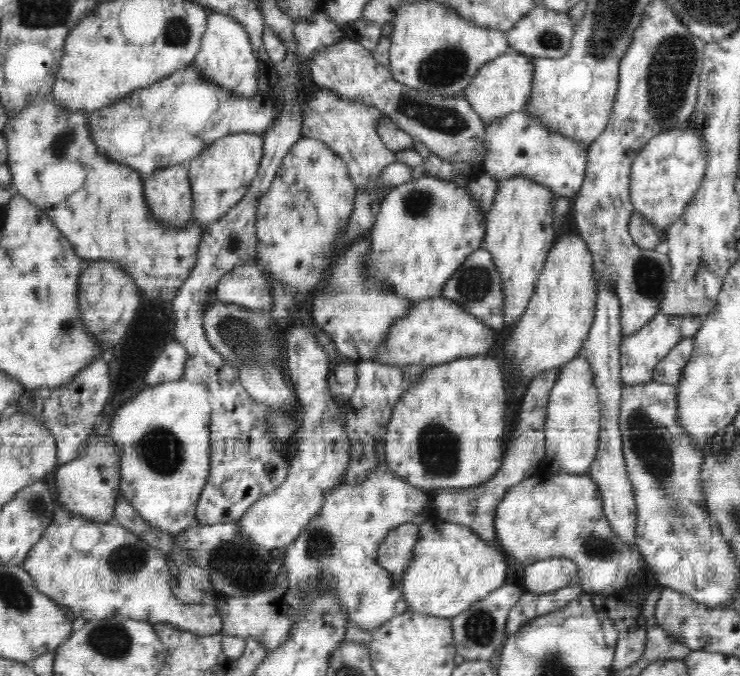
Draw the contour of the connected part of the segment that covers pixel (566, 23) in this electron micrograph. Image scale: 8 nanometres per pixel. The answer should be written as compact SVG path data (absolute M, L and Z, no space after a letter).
M542 3L537 4L530 12L527 12L512 28L509 28L507 35L510 51L529 55L531 58L560 58L564 57L571 48L574 27L568 13L556 12Z

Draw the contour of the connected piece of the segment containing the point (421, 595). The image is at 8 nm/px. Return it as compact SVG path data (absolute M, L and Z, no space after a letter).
M430 519L419 526L418 542L414 546L414 558L404 570L400 589L408 603L408 611L450 619L470 608L477 600L488 596L493 590L498 590L506 580L506 572L508 572L506 554L502 552L496 539L488 543L480 539L478 534L468 526Z

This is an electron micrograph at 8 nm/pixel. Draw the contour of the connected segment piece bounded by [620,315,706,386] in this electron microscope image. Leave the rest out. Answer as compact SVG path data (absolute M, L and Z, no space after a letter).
M661 316L652 318L634 334L623 336L620 342L622 383L633 386L653 381L656 365L683 339L694 338L706 317Z

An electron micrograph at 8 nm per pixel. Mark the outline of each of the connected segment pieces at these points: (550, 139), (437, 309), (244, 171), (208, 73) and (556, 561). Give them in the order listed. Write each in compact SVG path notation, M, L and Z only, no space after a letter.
M525 107L485 125L487 155L483 170L497 180L522 175L550 187L558 197L571 197L581 189L585 178L589 146L560 133L550 131Z
M442 296L416 301L411 312L388 330L378 354L370 360L388 365L438 365L470 356L488 354L496 342L494 329L463 310L462 305Z
M239 132L215 140L200 153L200 156L192 157L188 161L193 220L198 222L202 230L224 216L242 200L258 172L262 154L264 154L262 134Z
M209 11L200 50L192 65L196 65L196 69L202 73L204 79L240 95L240 97L254 97L258 93L259 62L253 53L250 37L248 37L244 25L238 23L236 19L224 15L224 13Z
M566 557L537 560L525 568L524 584L528 591L547 593L572 583L578 567Z

